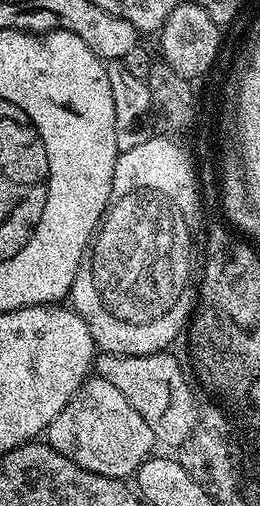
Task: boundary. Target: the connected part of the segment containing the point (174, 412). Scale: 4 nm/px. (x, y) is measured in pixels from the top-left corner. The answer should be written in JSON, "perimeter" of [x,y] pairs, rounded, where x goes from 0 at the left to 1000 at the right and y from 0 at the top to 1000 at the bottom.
{"perimeter":[[[392,694],[369,696],[365,702],[365,725],[358,731],[362,743],[388,751],[404,751],[415,757],[435,757],[438,765],[450,765],[454,773],[465,773],[481,787],[512,800],[512,808],[538,816],[542,826],[558,828],[581,852],[588,852],[588,860],[596,862],[600,874],[615,881],[627,879],[673,879],[673,883],[700,881],[708,872],[723,872],[735,866],[731,846],[735,836],[746,830],[746,818],[762,808],[738,806],[735,783],[742,783],[754,771],[742,767],[738,755],[727,751],[723,731],[712,727],[704,731],[704,721],[685,713],[681,708],[669,706],[669,696],[631,694],[619,698],[592,698],[588,702],[450,702],[446,698],[404,698]]]}

